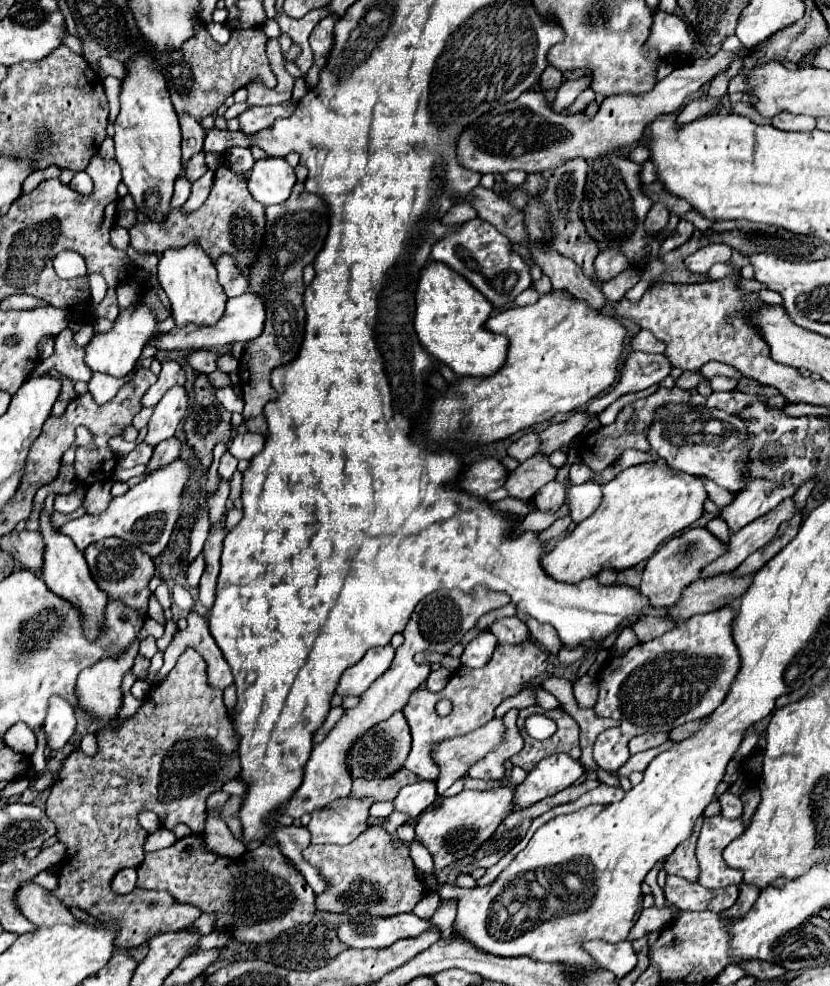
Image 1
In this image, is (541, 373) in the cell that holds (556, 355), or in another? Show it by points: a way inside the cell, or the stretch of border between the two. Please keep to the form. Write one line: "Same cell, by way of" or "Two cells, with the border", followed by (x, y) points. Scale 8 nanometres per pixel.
Same cell, by way of (553, 368)

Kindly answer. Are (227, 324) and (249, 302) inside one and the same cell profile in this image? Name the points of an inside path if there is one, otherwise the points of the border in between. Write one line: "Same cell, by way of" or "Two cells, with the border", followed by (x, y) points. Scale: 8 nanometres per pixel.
Same cell, by way of (242, 313)

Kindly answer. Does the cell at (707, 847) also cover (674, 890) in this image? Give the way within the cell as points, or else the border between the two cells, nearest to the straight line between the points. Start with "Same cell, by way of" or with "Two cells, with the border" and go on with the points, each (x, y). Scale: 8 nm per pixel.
Two cells, with the border (697, 882), (700, 885), (702, 885), (702, 887), (707, 887), (708, 889), (721, 889), (729, 887), (730, 885), (739, 886)

